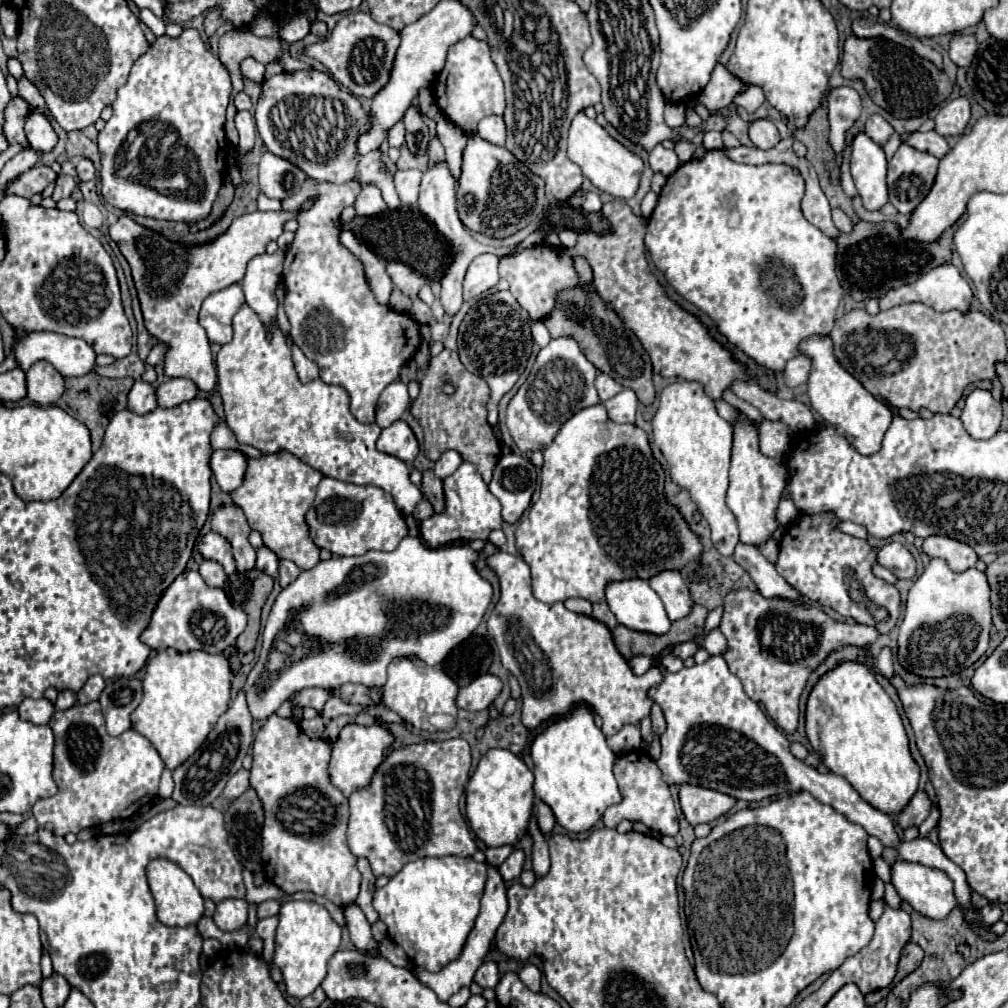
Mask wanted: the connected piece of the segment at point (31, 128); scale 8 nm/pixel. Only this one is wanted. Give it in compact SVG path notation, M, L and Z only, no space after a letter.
M32 112L28 116L28 122L26 122L26 136L28 136L28 142L34 150L46 154L46 152L52 152L56 142L58 142L58 134L54 132L50 120L40 114L40 112Z

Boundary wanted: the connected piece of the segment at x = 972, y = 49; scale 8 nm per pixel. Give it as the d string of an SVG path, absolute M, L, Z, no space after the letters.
M956 34L950 42L950 60L956 64L956 66L962 66L962 68L968 68L972 64L972 58L976 54L976 36L974 34Z

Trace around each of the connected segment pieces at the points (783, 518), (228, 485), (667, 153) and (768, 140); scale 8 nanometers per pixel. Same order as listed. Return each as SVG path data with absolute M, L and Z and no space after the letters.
M782 498L778 510L776 510L776 522L780 522L780 526L790 526L796 518L798 518L798 510L796 506L792 506L792 502L788 502L788 498Z
M214 450L210 454L210 470L224 492L232 492L244 478L246 458L236 450Z
M658 144L650 152L650 168L664 176L670 176L678 167L678 156L673 149L667 149Z
M754 120L752 128L750 128L750 140L754 142L756 148L770 150L780 142L780 136L778 136L778 130L776 130L774 122L770 122L770 120Z

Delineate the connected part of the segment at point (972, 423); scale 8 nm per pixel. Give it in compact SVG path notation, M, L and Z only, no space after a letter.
M976 388L972 394L966 396L966 404L962 408L960 420L964 424L964 430L972 438L976 440L992 438L1000 428L1002 404L994 400L988 390Z

